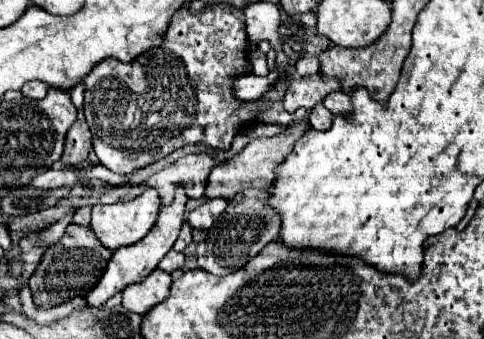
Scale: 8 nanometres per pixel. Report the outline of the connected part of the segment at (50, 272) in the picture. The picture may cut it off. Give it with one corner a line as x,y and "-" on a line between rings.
70,224
66,228
66,234
54,246
50,246
46,250
34,276
30,278
34,304
40,308
54,308
54,306
64,304
64,300
68,302
76,296
84,298
100,280
100,274
106,268
110,256
112,256
112,252
108,252
108,250
104,250
104,246
100,246
98,238
92,234
90,228

